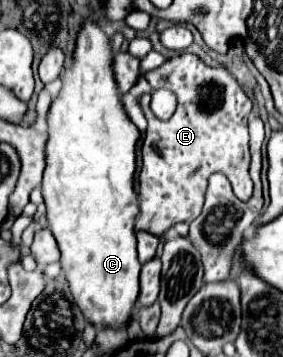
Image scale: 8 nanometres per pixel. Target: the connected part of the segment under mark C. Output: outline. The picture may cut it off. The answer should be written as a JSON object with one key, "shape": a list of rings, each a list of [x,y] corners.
{"shape":[[[87,20],[77,36],[77,48],[73,64],[61,76],[63,86],[59,96],[53,100],[47,124],[47,166],[43,172],[43,198],[47,206],[47,222],[53,232],[59,250],[61,266],[67,274],[69,286],[81,312],[93,324],[125,324],[131,318],[131,310],[139,294],[141,263],[138,260],[137,240],[135,240],[135,218],[139,214],[137,194],[133,190],[135,174],[135,144],[139,140],[139,130],[129,122],[125,114],[119,90],[111,70],[111,46],[105,32],[91,20]]]}

